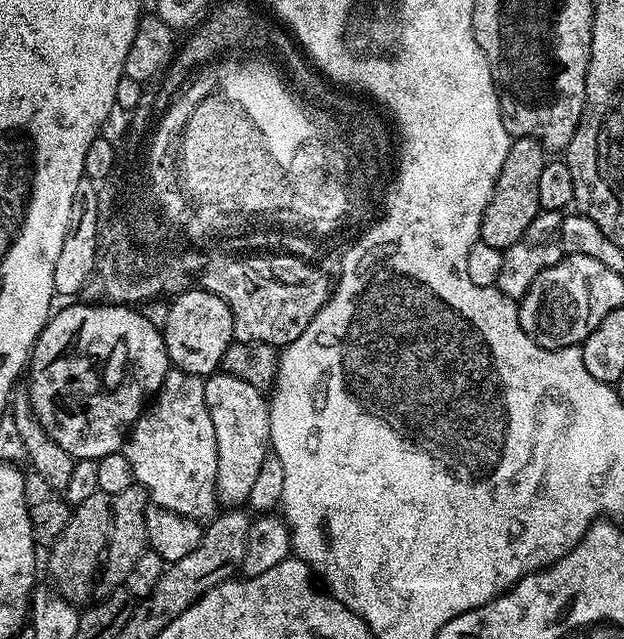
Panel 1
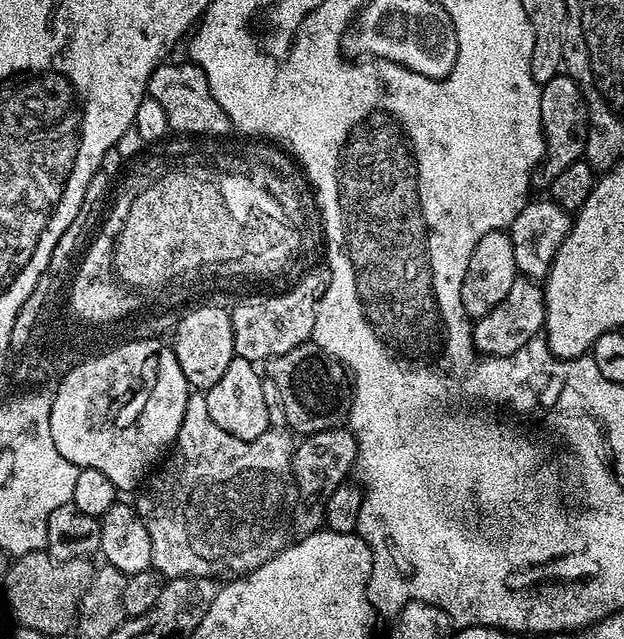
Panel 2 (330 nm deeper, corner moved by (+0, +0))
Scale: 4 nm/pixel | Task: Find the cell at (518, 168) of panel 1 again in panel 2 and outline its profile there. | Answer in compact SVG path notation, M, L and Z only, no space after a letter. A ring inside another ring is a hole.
M561 74L550 78L550 82L543 84L540 90L540 105L542 106L542 130L544 131L544 159L540 162L540 167L538 169L538 180L544 183L544 186L551 185L551 182L554 178L558 178L558 174L562 174L562 170L566 170L566 166L570 166L575 162L575 160L581 159L584 155L584 147L588 141L588 103L584 101L584 96L580 93L580 87L577 86L571 76L567 74Z

